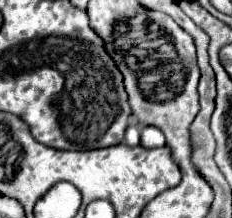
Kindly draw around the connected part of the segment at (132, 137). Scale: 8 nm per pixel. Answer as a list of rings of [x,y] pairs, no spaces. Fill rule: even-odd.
[[[131,121],[127,131],[125,131],[125,143],[127,145],[139,145],[139,131],[141,131],[141,125],[137,121]]]

